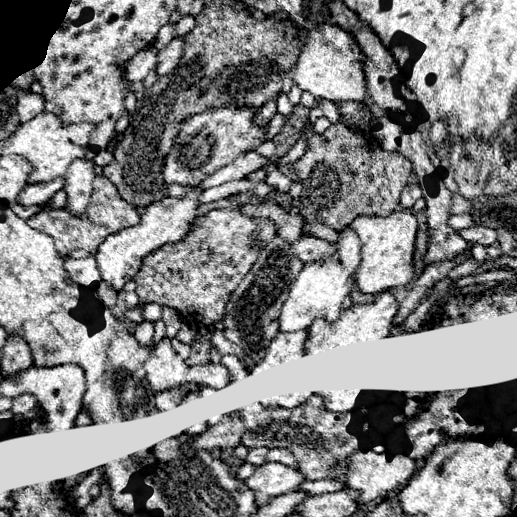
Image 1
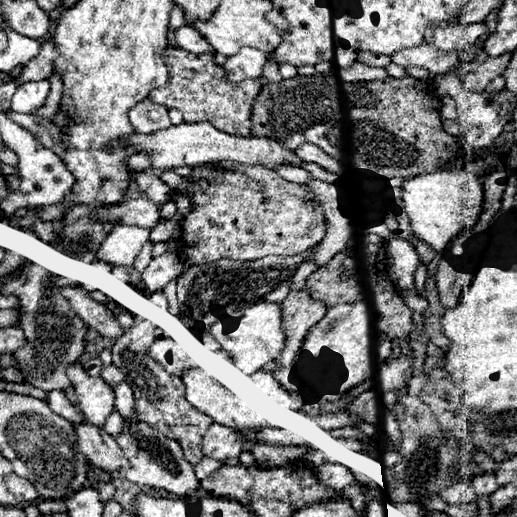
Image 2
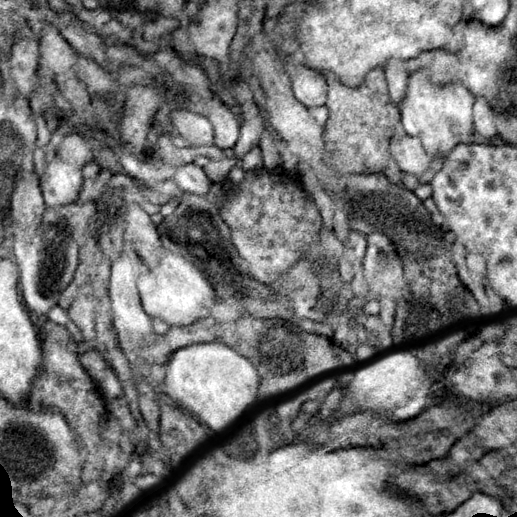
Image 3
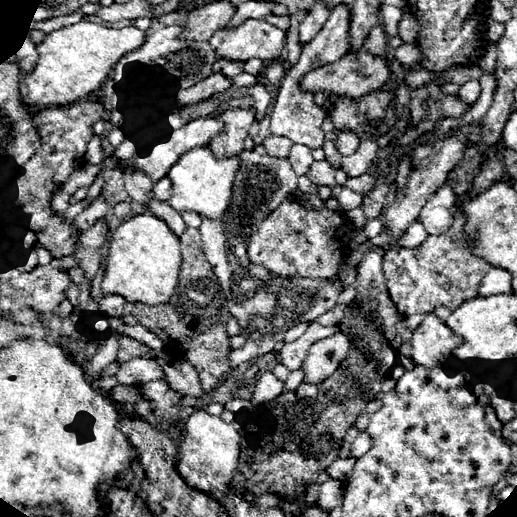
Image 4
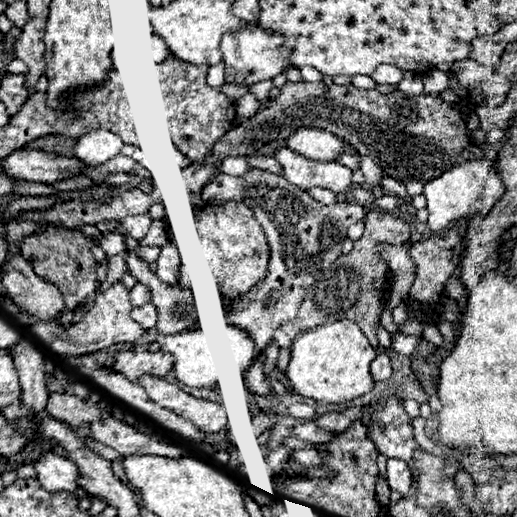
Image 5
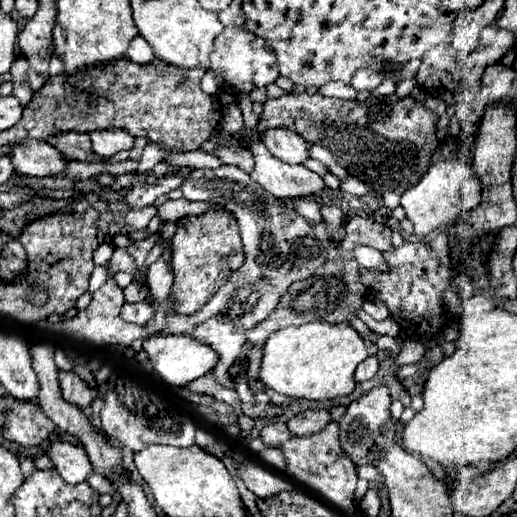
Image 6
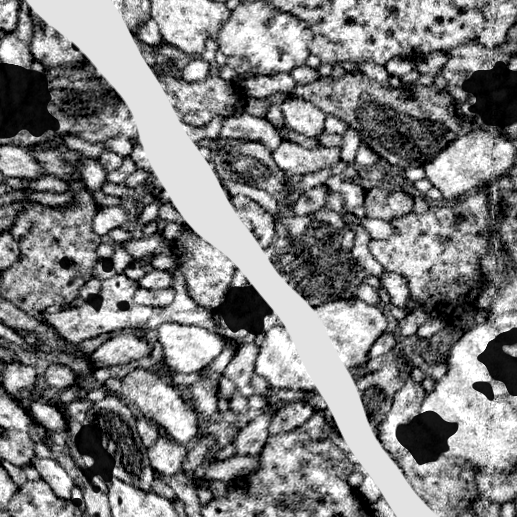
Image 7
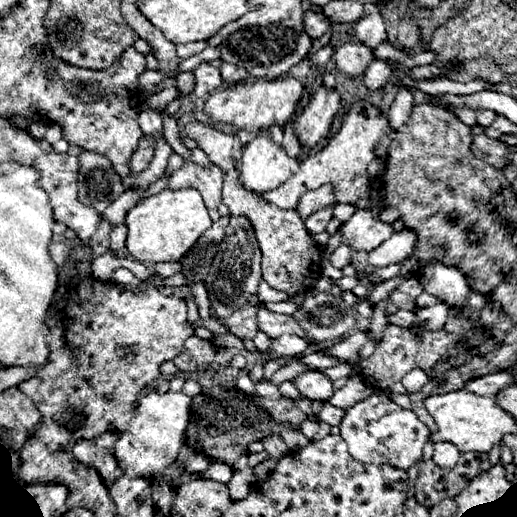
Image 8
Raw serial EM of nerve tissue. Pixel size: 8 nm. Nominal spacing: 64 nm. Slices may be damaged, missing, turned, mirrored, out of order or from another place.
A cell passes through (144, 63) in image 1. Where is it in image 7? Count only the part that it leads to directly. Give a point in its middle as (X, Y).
(399, 66)

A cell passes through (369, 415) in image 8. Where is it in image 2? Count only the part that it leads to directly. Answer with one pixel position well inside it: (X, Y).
(249, 63)

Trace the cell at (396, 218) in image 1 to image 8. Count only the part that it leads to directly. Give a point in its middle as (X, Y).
(163, 227)

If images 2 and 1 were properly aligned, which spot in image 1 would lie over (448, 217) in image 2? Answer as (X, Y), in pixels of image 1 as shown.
(337, 65)

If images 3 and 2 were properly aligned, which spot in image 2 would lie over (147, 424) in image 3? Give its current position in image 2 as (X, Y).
(349, 427)

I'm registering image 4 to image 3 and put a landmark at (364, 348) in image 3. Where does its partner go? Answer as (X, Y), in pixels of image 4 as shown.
(240, 382)

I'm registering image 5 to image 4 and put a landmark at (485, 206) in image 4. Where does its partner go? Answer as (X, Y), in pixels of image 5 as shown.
(70, 109)

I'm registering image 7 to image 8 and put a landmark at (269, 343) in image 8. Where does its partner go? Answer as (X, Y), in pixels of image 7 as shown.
(311, 166)

